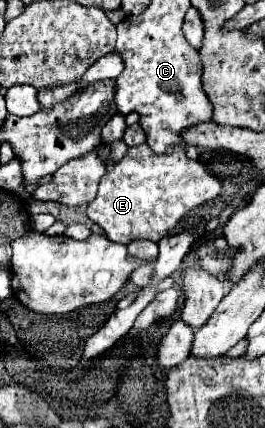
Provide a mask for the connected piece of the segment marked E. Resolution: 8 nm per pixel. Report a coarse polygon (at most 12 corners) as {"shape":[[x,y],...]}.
{"shape":[[129,147],[87,215],[115,243],[159,241],[221,182],[175,147]]}

